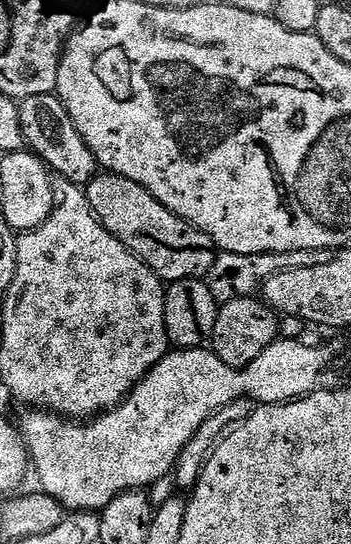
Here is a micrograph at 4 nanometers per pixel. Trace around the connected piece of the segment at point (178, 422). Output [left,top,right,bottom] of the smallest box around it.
[19,338,334,513]

